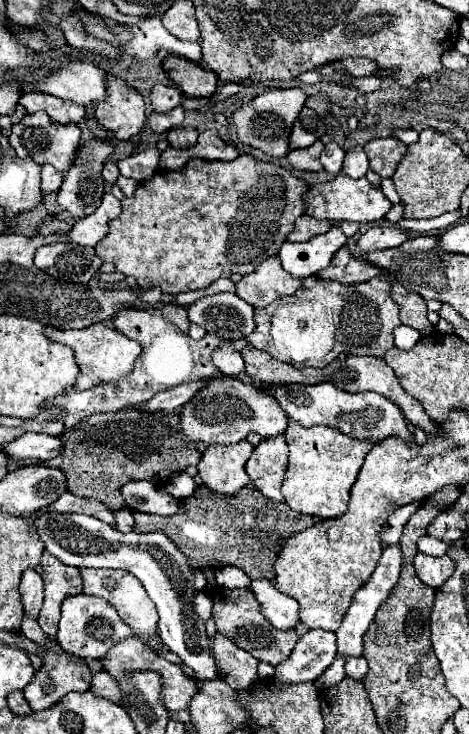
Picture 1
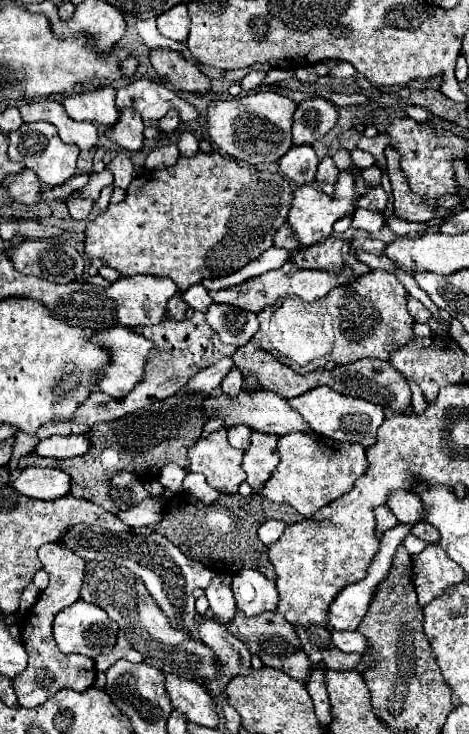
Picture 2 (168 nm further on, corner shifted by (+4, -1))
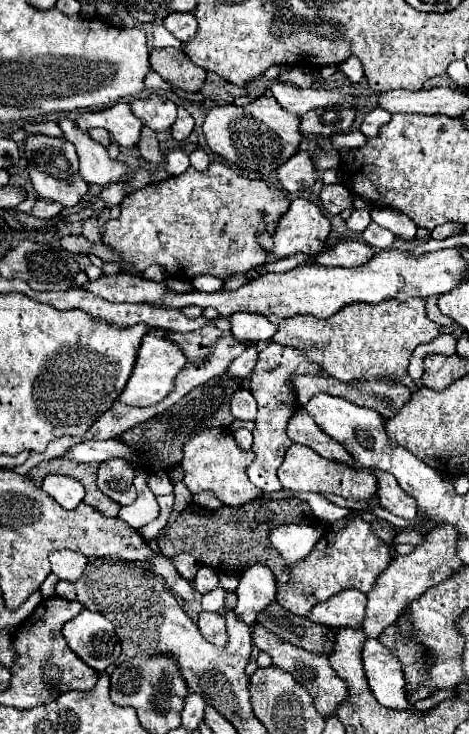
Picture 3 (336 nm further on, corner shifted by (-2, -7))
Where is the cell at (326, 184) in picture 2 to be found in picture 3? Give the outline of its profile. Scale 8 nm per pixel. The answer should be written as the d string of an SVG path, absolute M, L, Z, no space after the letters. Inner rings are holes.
M324 184L320 192L322 206L330 214L340 214L346 208L352 208L352 194L342 184Z

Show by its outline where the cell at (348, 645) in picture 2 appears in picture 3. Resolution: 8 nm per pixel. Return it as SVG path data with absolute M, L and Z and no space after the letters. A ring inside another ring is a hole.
M368 638L362 648L364 672L376 700L392 710L406 710L410 704L404 692L404 674L398 658L378 640Z

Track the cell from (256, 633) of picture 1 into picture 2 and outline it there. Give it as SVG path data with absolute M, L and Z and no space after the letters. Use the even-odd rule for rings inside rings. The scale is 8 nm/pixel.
M238 610L232 624L226 624L226 628L236 638L240 638L248 646L248 650L264 662L264 666L278 668L300 682L308 682L308 674L312 672L312 662L300 648L300 642L296 640L292 624L288 624L288 620L284 620L284 616L280 616L278 612L264 612L264 614L248 618L248 616L244 616L244 612Z

